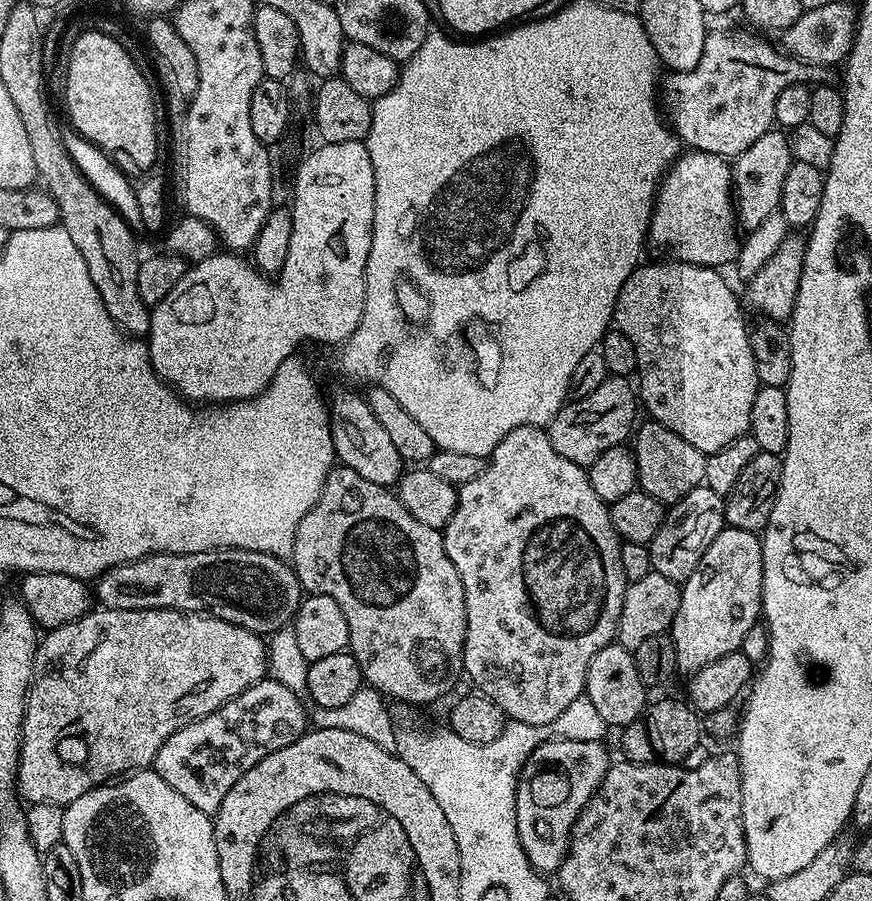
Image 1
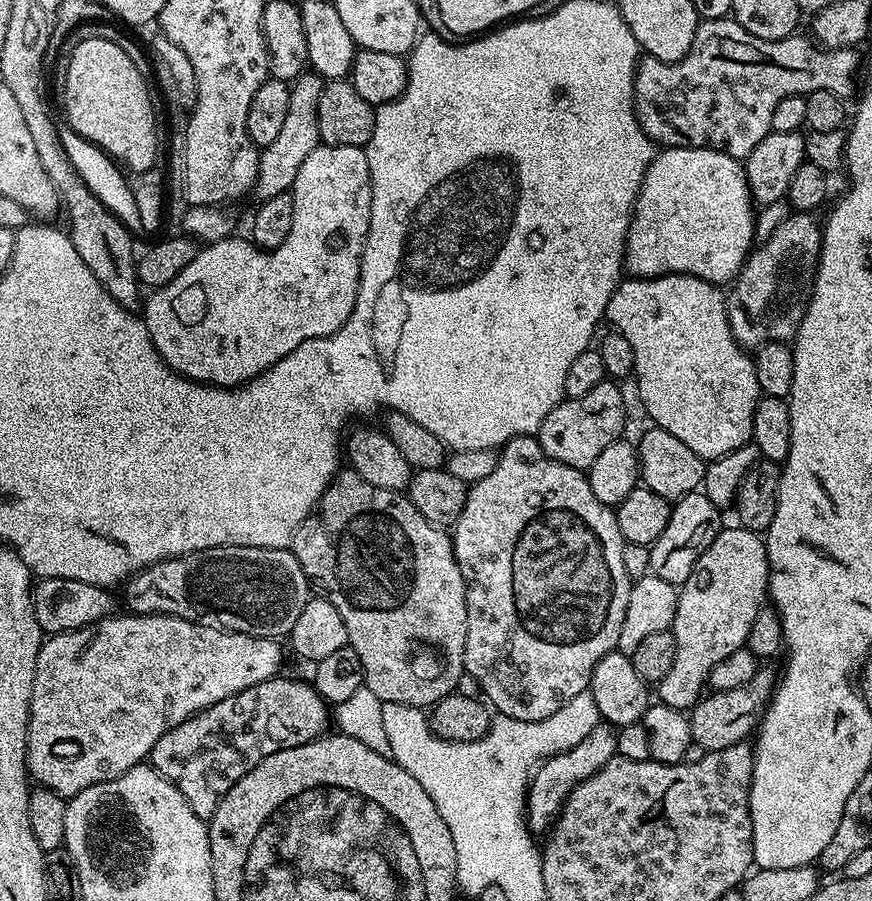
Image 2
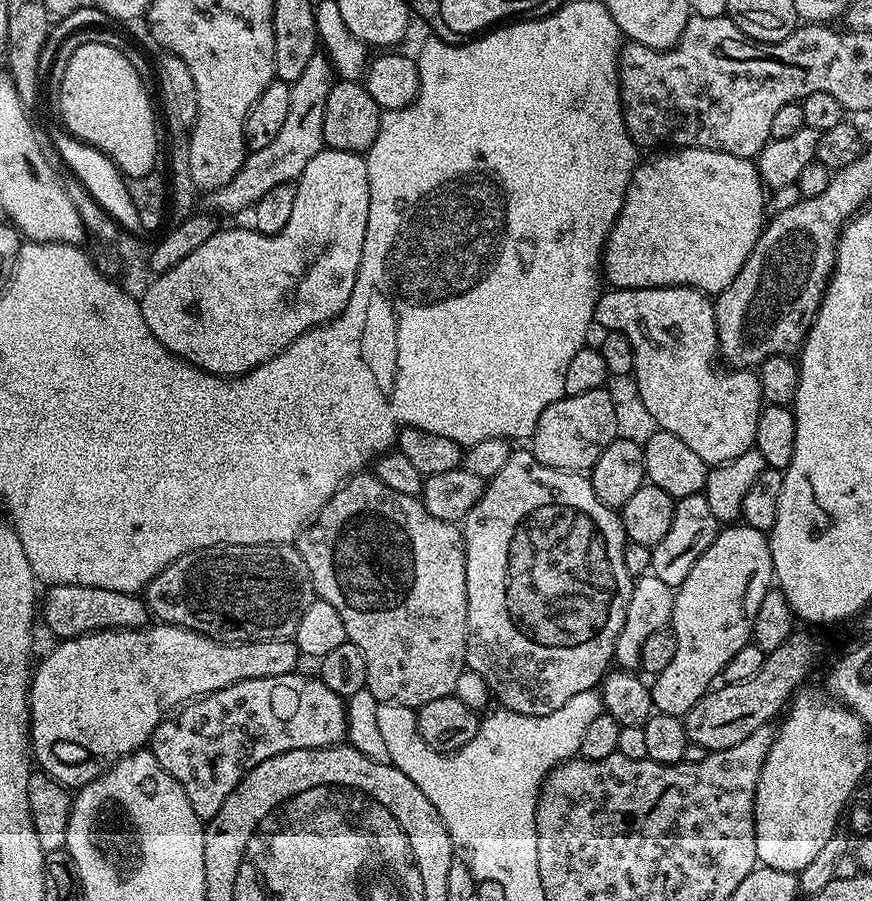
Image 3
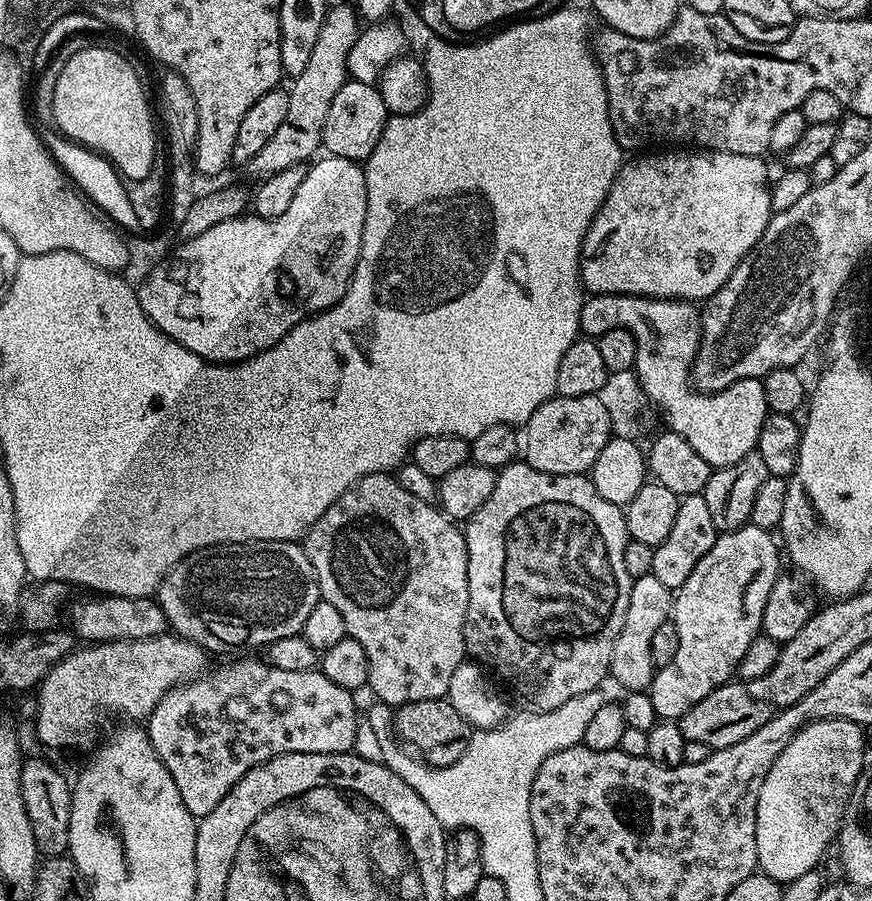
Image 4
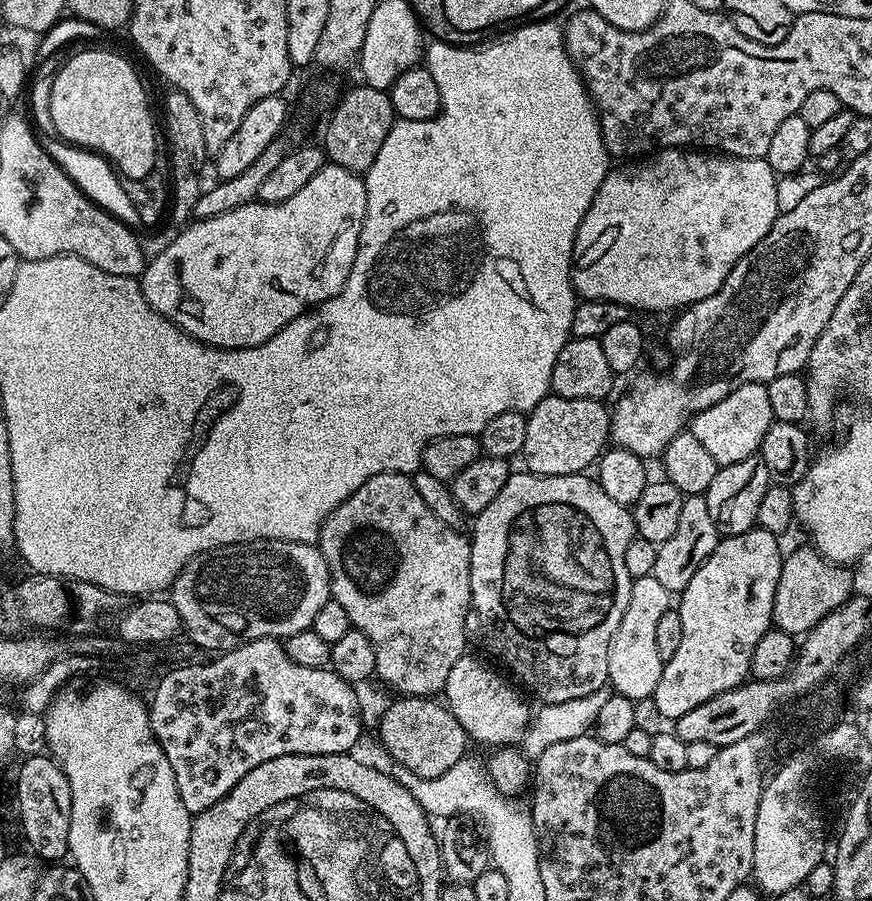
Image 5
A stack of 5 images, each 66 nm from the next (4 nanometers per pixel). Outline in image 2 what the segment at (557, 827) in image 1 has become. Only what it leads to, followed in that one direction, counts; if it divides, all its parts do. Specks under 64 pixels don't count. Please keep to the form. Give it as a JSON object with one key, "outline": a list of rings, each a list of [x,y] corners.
{"outline":[[[602,722],[598,726],[594,726],[594,730],[590,730],[590,734],[586,734],[586,738],[582,738],[582,742],[578,742],[578,746],[560,752],[557,756],[552,757],[550,763],[541,763],[533,771],[526,797],[528,826],[533,833],[547,833],[555,824],[561,808],[568,801],[568,795],[583,780],[590,778],[598,770],[602,770],[602,766],[606,766],[606,762],[610,762],[615,758],[618,754],[616,750],[616,733],[617,729],[615,727]]]}

